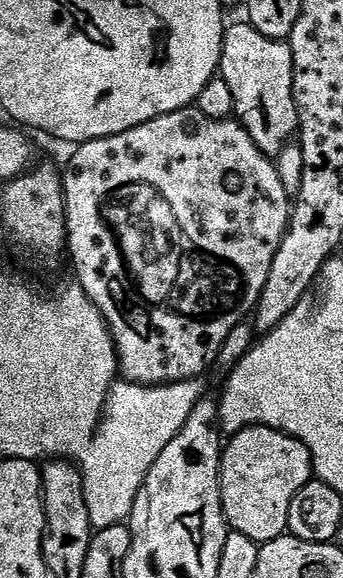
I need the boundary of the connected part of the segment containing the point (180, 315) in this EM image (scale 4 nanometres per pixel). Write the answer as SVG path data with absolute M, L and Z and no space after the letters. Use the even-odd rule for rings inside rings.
M197 106L160 116L123 134L78 144L74 152L77 153L70 158L69 165L63 168L65 228L69 231L67 252L70 257L73 255L77 267L76 283L109 323L122 377L132 384L150 386L204 377L204 372L216 365L219 350L231 330L256 309L289 226L291 194L279 182L276 163L255 146L251 134L236 119L209 118ZM131 180L157 182L167 194L161 200L171 202L179 230L183 230L183 250L167 298L157 306L145 304L141 310L131 310L131 296L117 248L97 216L105 192L115 188L117 182Z

